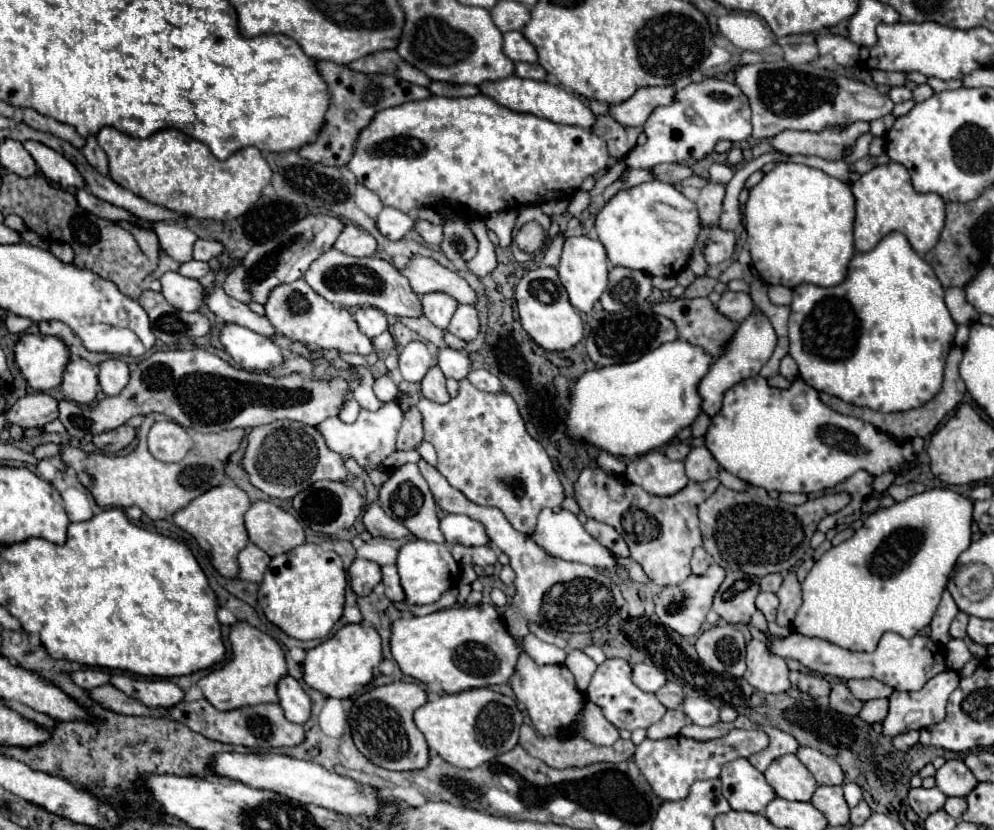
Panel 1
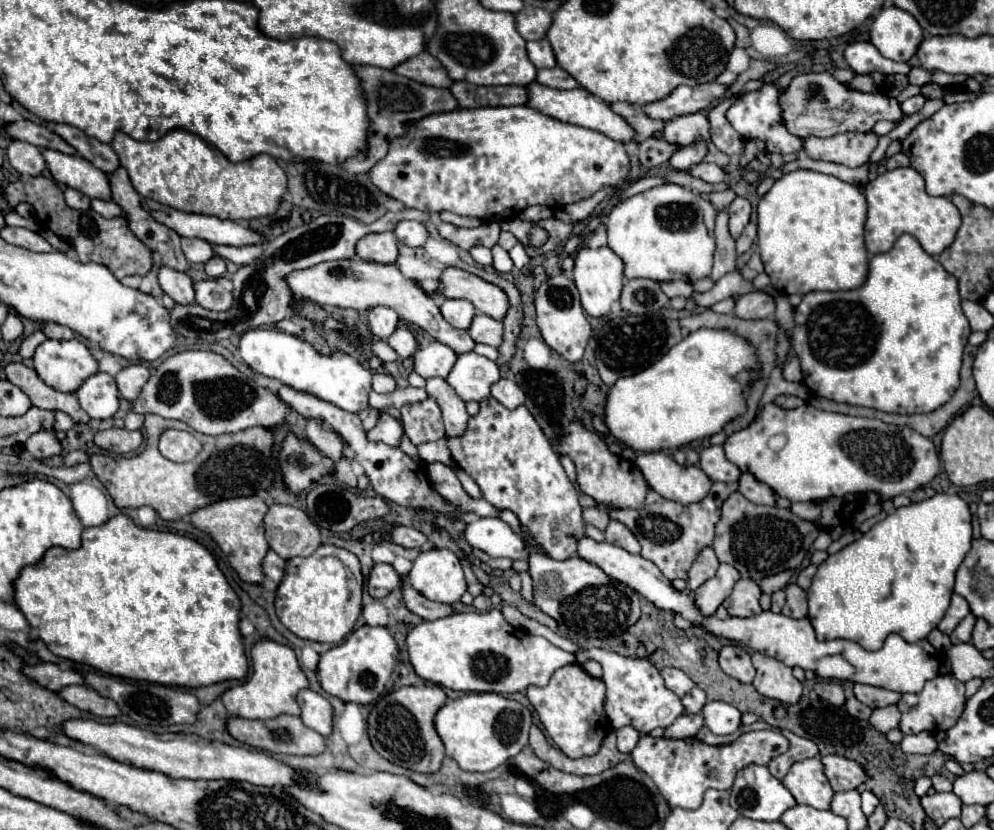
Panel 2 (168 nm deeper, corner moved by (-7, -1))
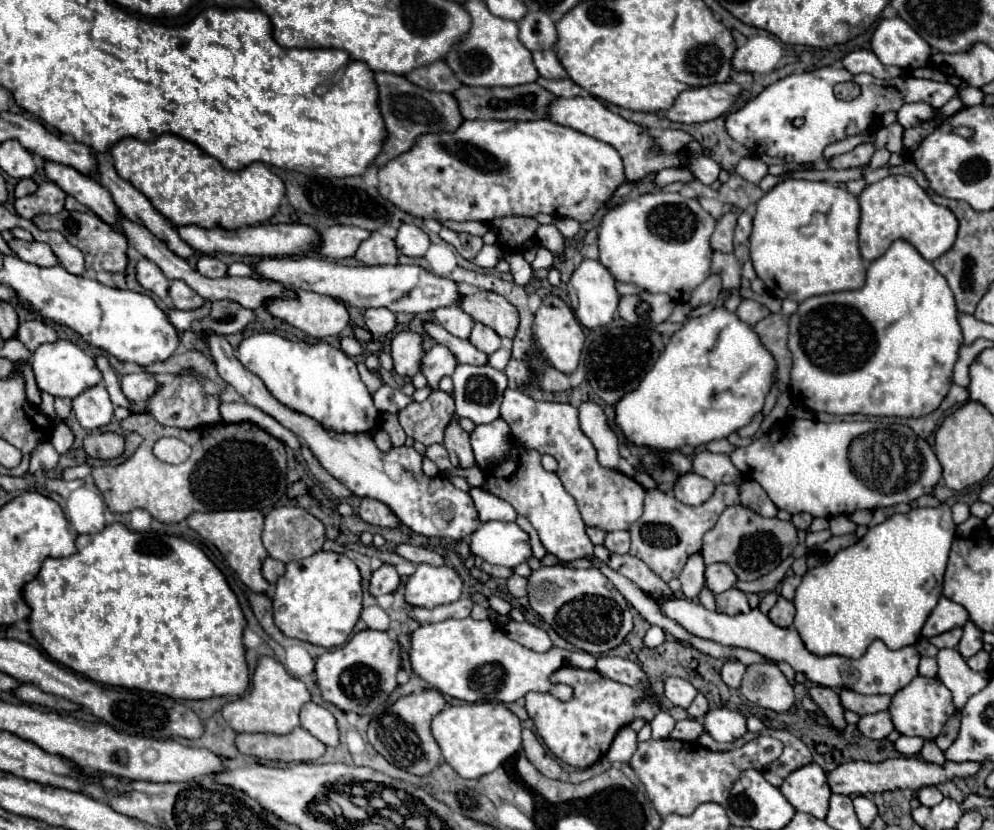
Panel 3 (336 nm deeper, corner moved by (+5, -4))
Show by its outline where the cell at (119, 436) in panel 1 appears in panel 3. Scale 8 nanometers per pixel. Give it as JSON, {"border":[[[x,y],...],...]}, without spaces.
{"border":[[[91,432],[85,438],[85,452],[91,458],[101,458],[101,460],[111,460],[123,454],[125,440],[121,434],[115,432]]]}

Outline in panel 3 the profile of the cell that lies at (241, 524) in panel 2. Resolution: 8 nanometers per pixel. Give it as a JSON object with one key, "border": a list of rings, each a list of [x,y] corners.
{"border":[[[219,510],[219,512],[193,512],[187,516],[189,528],[193,528],[201,538],[213,542],[225,556],[229,566],[237,572],[241,582],[253,592],[265,592],[269,588],[267,580],[261,576],[261,564],[267,552],[261,544],[263,514],[259,510]]]}

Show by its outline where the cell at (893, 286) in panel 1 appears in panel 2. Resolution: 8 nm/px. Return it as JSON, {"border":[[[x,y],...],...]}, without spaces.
{"border":[[[911,235],[899,237],[899,241],[893,245],[891,251],[873,255],[869,261],[869,275],[867,281],[859,289],[851,291],[835,291],[835,293],[825,293],[825,291],[813,291],[807,293],[801,301],[801,305],[795,309],[795,331],[793,331],[793,349],[799,357],[801,371],[803,371],[803,383],[817,395],[825,399],[833,399],[837,403],[849,403],[857,407],[873,407],[885,413],[929,413],[945,405],[953,393],[959,387],[959,369],[961,369],[961,357],[963,349],[967,345],[967,339],[971,335],[971,327],[967,317],[963,315],[961,309],[961,295],[957,289],[957,279],[943,269],[939,261],[935,261],[925,249],[919,245],[919,241]]]}

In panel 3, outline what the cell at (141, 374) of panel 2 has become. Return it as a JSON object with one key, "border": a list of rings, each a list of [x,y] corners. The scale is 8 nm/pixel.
{"border":[[[139,372],[139,374],[125,374],[121,376],[121,390],[131,402],[145,402],[155,390],[157,382],[153,374],[149,372]]]}

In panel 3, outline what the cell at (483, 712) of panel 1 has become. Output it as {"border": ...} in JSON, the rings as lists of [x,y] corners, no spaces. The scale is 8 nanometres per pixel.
{"border":[[[475,702],[461,706],[445,706],[431,722],[433,738],[437,740],[445,762],[461,778],[479,778],[493,772],[509,756],[521,748],[521,722],[505,706],[495,702]]]}

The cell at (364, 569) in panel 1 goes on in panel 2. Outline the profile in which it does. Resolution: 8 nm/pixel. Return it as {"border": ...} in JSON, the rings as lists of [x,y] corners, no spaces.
{"border":[[[375,565],[369,575],[367,591],[371,597],[381,599],[381,597],[389,595],[399,585],[401,585],[401,577],[397,575],[397,571],[391,565]]]}

